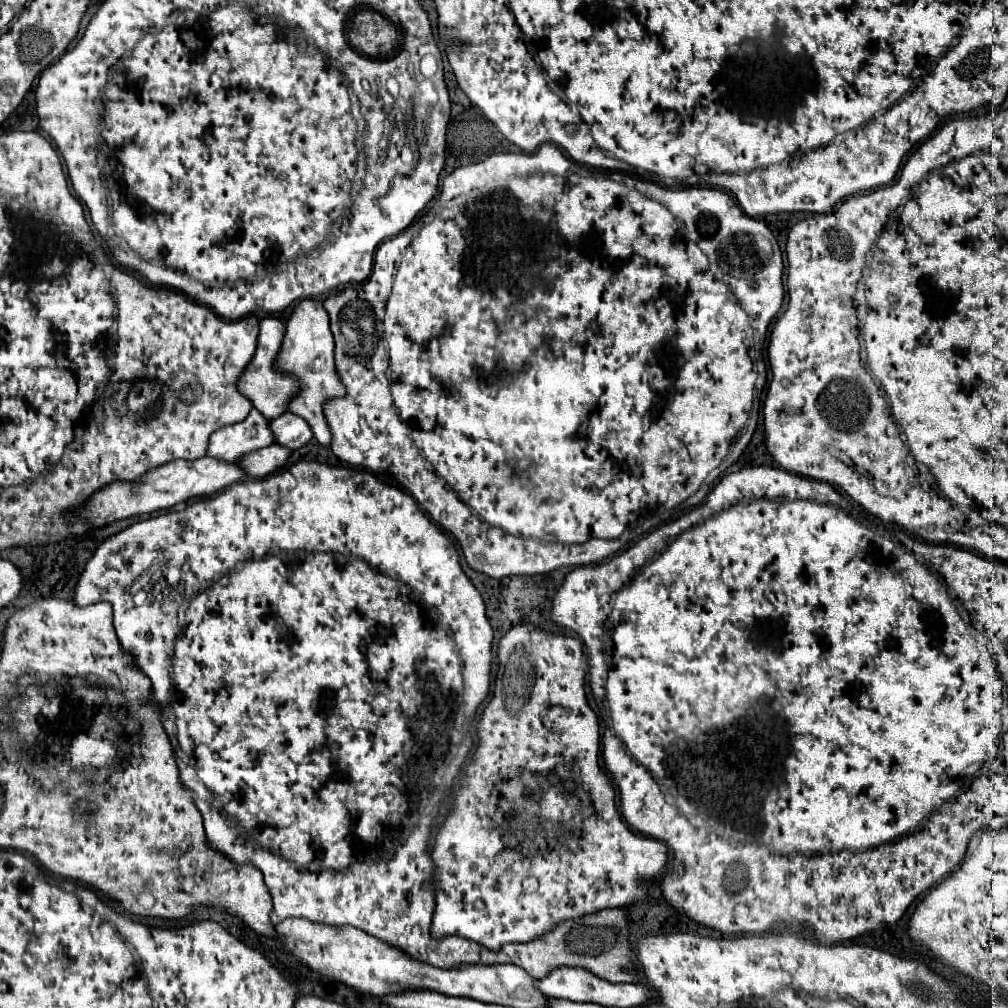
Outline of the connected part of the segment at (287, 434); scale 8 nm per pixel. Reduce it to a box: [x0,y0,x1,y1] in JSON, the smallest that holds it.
[270,412,312,450]

